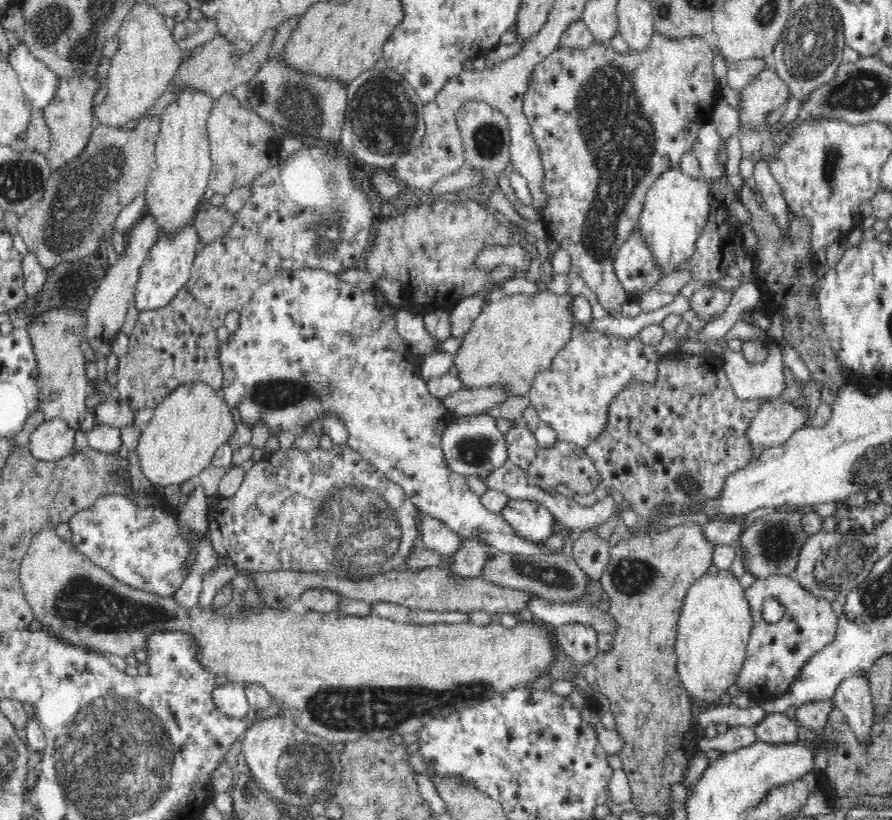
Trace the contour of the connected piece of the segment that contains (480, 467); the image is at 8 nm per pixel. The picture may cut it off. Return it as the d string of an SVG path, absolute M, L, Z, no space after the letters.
M487 413L456 418L456 422L447 426L441 436L441 448L445 453L450 469L465 477L474 475L485 481L494 468L500 468L508 461L504 434L496 429L496 419Z

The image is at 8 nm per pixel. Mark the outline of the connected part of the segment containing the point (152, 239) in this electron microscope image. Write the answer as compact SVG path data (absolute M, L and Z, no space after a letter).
M144 213L135 224L125 232L125 247L119 254L114 266L106 272L100 282L96 294L90 300L90 308L86 312L86 334L89 346L94 350L96 358L106 358L112 352L112 342L123 326L128 304L135 298L135 288L140 278L140 270L148 253L160 237L160 223L156 217Z

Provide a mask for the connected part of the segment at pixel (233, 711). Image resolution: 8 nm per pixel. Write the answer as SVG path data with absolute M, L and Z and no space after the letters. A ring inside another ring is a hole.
M230 681L214 686L211 701L221 713L234 718L243 717L250 708L244 686Z

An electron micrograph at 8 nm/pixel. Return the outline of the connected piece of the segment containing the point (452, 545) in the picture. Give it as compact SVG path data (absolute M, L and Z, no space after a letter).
M416 510L416 529L418 529L418 543L428 549L440 551L447 557L462 546L463 538L456 535L444 522L440 522L432 515Z

